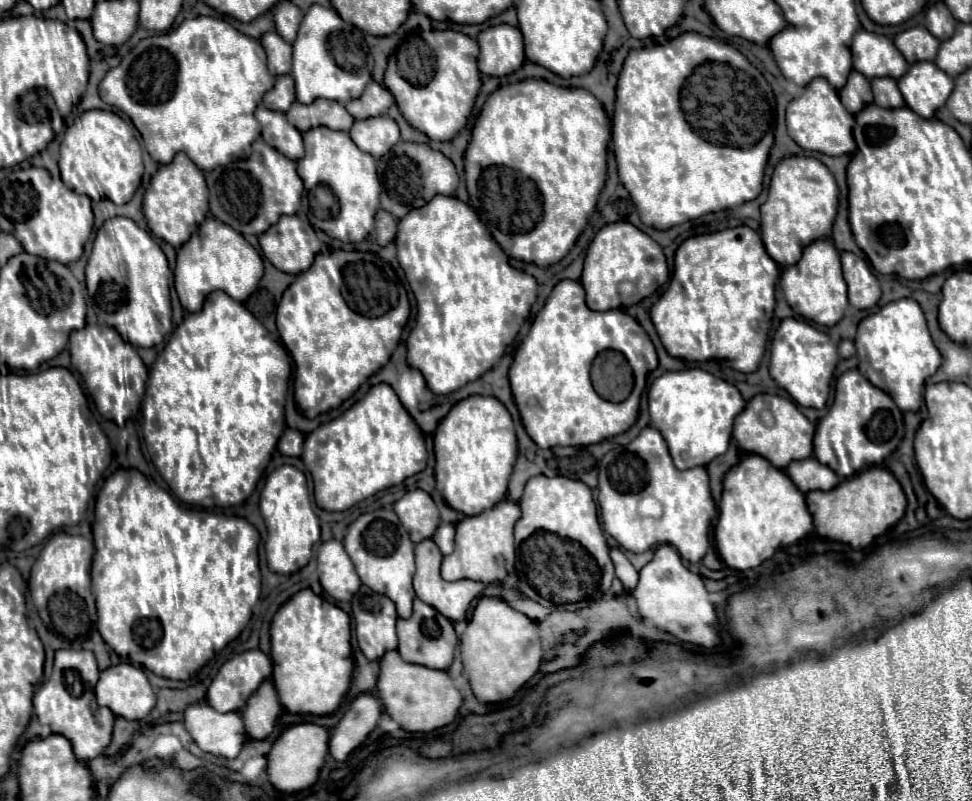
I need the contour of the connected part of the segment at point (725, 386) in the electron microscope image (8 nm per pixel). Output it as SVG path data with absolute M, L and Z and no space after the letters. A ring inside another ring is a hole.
M701 368L665 372L655 378L649 388L651 426L663 434L669 454L679 470L707 466L713 458L725 454L731 440L733 418L743 408L745 400L733 384L715 378Z

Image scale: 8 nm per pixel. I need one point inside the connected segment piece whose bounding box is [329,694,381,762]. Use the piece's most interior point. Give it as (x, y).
(363, 714)

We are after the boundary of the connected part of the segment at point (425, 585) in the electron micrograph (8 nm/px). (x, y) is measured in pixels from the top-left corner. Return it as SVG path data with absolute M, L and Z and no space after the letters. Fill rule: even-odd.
M429 538L423 540L419 544L415 544L415 564L417 564L417 572L413 576L413 588L419 600L427 602L429 606L433 606L435 610L439 610L445 618L449 618L451 622L459 622L465 618L465 612L471 604L471 600L481 594L481 590L485 588L485 584L481 582L473 582L473 580L459 580L459 582L445 582L439 574L439 564L441 564L441 550L437 548L437 544Z

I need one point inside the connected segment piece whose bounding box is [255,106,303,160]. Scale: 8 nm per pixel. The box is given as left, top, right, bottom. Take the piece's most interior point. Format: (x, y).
(277, 132)

